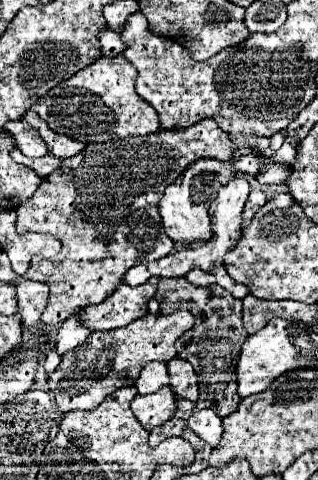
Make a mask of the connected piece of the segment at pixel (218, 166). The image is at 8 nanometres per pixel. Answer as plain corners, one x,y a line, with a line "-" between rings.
284,141
284,145
270,157
264,155
256,155
256,153
248,153
238,161
232,163
222,163
218,159
208,159
202,157
194,163
190,163
190,167
172,183
166,187
160,203
158,203
158,211
162,217
162,225
166,229
166,235
172,241
196,241
196,239
210,239
212,237
212,227
210,227
210,219
208,219
208,207
214,201
214,195
218,193
218,187
228,183
236,173
248,173
248,175
258,175
262,165
266,163
286,163
292,165
296,163
296,149

